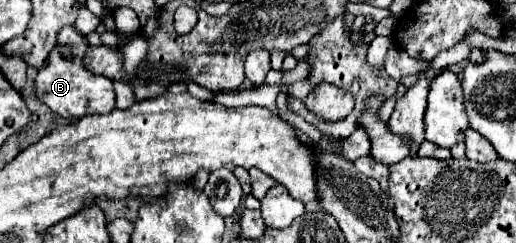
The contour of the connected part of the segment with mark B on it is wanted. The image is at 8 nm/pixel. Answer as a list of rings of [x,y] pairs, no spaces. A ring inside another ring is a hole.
[[[72,24],[64,26],[58,32],[58,46],[50,52],[50,64],[46,68],[42,68],[36,76],[36,96],[58,116],[62,118],[82,118],[82,116],[90,114],[107,114],[116,108],[116,94],[114,94],[114,82],[110,78],[104,78],[100,74],[92,74],[88,72],[88,68],[84,66],[84,54],[88,50],[88,40],[84,34],[80,34]],[[62,48],[70,48],[74,58],[68,60],[62,56]]]

